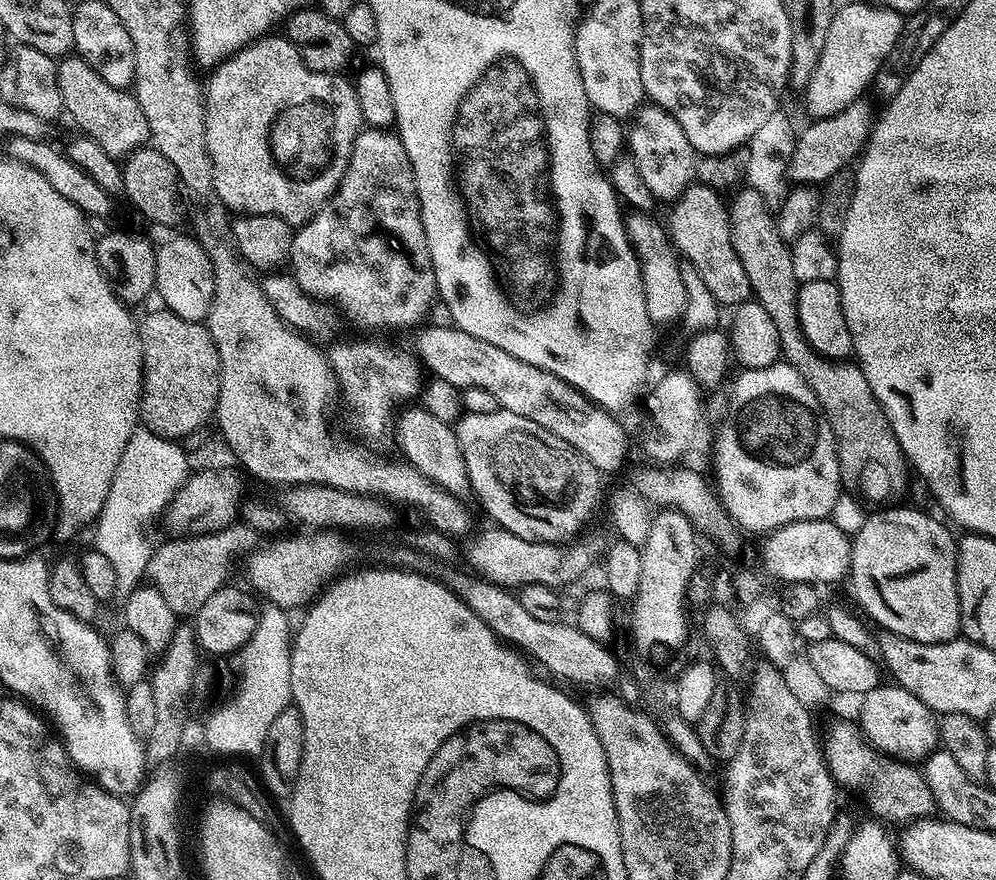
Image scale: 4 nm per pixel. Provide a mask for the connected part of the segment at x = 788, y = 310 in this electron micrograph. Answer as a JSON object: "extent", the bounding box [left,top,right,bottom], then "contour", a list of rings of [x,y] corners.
{"extent":[728,187,910,506],"contour":[[[741,187],[736,194],[737,196],[728,204],[728,217],[732,223],[730,242],[734,242],[734,250],[742,262],[742,270],[746,270],[746,278],[750,278],[756,303],[762,306],[762,310],[766,310],[766,314],[770,314],[774,327],[778,330],[781,357],[787,364],[794,366],[798,374],[802,374],[806,386],[810,386],[810,390],[814,390],[818,398],[820,411],[828,420],[830,430],[836,439],[836,457],[840,467],[841,485],[861,501],[869,500],[870,503],[876,504],[872,506],[888,506],[899,501],[896,499],[908,488],[910,465],[904,458],[898,438],[892,433],[892,427],[882,406],[870,390],[870,382],[866,382],[866,374],[862,374],[859,364],[848,360],[828,360],[810,346],[798,322],[798,290],[801,283],[794,278],[794,266],[790,262],[792,249],[778,234],[774,212],[767,208],[762,196],[750,187]]]}

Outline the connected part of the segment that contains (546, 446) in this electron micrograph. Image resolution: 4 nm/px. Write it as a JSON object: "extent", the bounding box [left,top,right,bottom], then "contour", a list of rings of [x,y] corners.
{"extent":[455,410,602,544],"contour":[[[503,410],[494,414],[470,412],[461,415],[455,429],[462,458],[466,462],[471,493],[480,499],[493,525],[530,542],[566,544],[579,537],[576,535],[587,526],[588,519],[600,504],[602,473],[577,448],[570,446],[570,442],[562,442],[558,434],[542,430],[538,422],[530,422],[530,418],[522,418],[522,414],[510,414]]]}

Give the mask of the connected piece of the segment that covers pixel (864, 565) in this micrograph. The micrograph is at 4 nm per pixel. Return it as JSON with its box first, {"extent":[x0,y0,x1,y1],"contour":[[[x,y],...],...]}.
{"extent":[851,506,962,643],"contour":[[[888,506],[883,510],[873,511],[876,513],[869,515],[864,525],[851,537],[852,596],[860,603],[859,611],[869,621],[877,620],[881,629],[897,632],[898,635],[920,643],[946,643],[948,640],[957,639],[962,632],[960,595],[956,593],[957,537],[952,537],[953,529],[943,519],[935,520],[916,508],[896,507],[900,506]]]}

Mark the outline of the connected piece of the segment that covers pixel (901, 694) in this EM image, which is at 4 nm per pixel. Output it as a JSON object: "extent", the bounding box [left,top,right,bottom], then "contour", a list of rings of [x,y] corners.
{"extent":[858,682,940,762],"contour":[[[888,682],[879,688],[863,693],[858,727],[865,740],[878,752],[894,760],[923,762],[937,751],[940,730],[937,717],[923,702],[895,683]]]}

